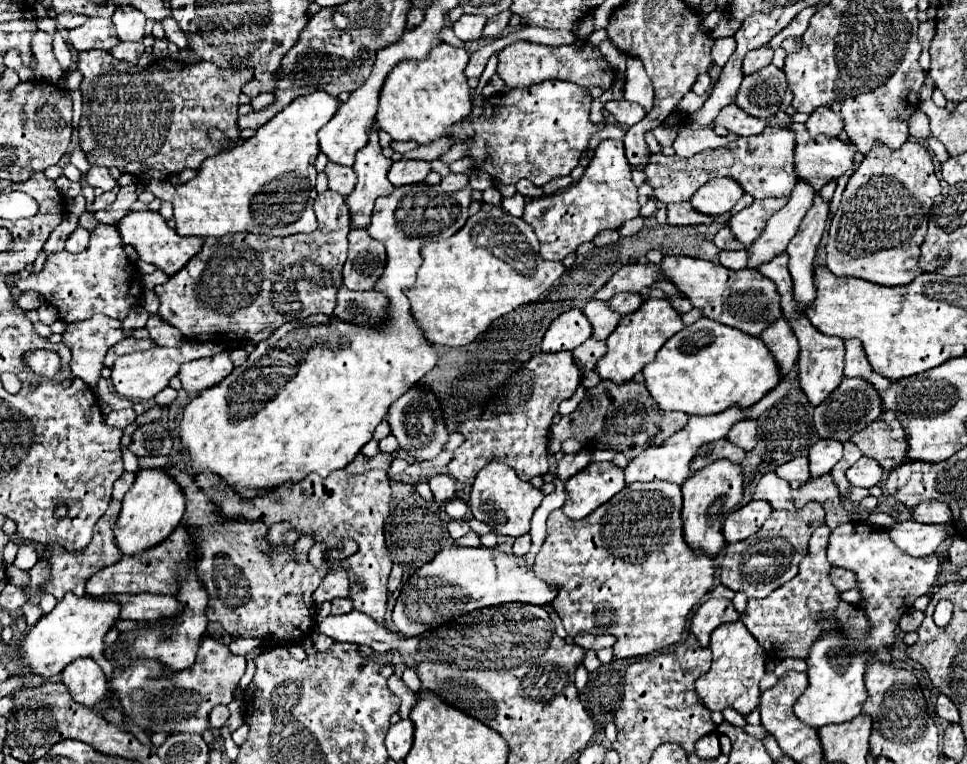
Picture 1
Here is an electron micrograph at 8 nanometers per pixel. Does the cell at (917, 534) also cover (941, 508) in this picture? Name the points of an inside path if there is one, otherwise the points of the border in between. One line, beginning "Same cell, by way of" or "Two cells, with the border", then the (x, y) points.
Two cells, with the border (909, 517), (912, 517), (913, 521), (916, 521), (920, 524), (942, 525), (947, 524), (948, 522), (952, 522)

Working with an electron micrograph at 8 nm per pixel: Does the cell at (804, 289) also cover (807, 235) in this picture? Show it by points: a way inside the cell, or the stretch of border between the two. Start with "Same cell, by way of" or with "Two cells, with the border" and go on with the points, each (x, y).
Same cell, by way of (797, 261)

